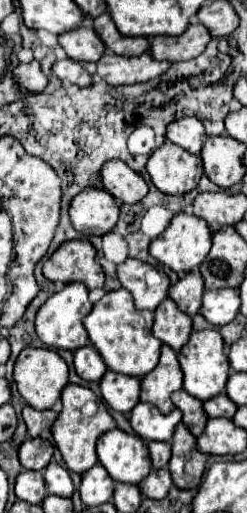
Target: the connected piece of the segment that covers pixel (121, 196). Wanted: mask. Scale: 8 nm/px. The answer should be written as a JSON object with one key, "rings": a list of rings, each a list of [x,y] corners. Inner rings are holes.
{"rings":[[[107,160],[101,166],[99,176],[103,188],[119,204],[137,204],[147,194],[145,180],[121,160]]]}

